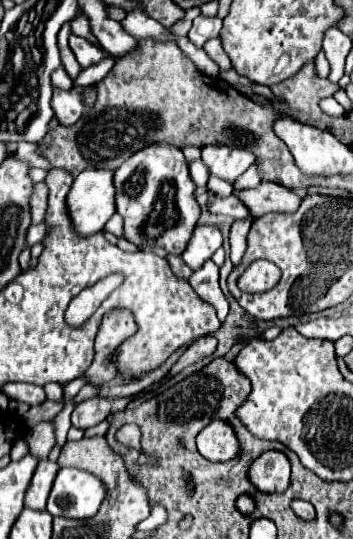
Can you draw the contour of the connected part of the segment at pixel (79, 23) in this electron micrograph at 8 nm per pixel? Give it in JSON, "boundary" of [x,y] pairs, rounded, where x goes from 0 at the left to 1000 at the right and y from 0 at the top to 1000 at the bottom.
{"boundary":[[[212,30],[212,33],[201,37],[201,59],[218,63],[218,67],[229,67],[229,71],[252,71],[258,78],[275,74],[275,71],[263,71],[258,45],[252,45],[252,33],[246,33],[246,30]]]}

